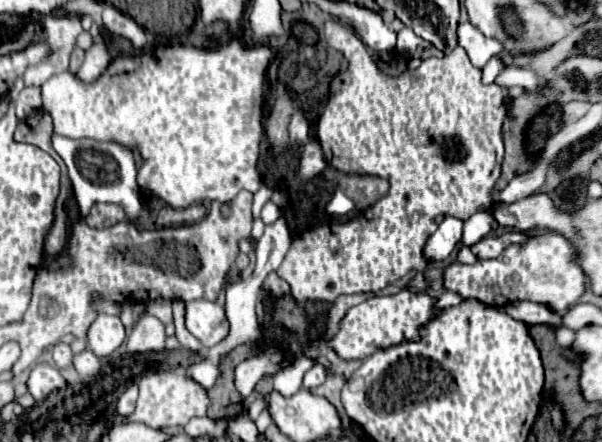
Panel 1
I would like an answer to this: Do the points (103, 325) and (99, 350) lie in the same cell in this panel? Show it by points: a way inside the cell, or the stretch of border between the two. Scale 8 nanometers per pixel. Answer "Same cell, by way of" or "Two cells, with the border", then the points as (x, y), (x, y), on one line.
Same cell, by way of (103, 346)

